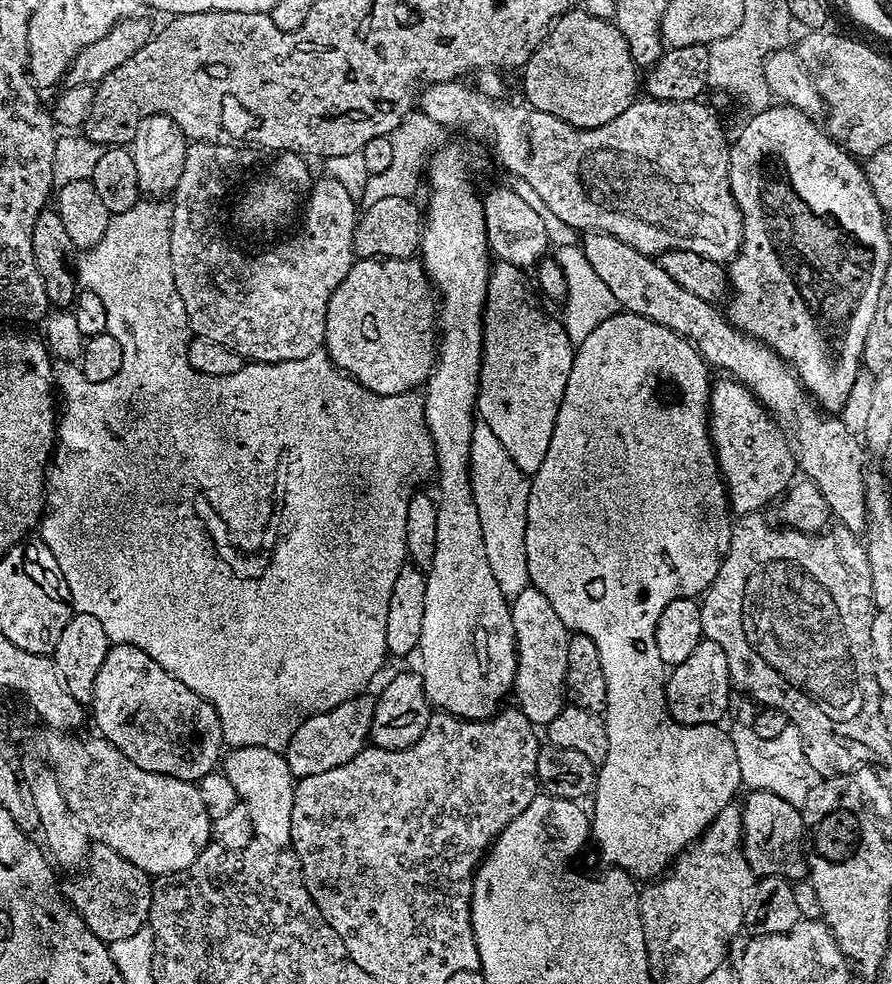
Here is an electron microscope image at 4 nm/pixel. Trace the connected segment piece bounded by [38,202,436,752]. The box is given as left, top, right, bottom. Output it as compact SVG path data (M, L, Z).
M137 202L133 208L126 210L123 214L116 214L111 217L108 229L101 238L101 241L92 248L81 251L76 260L76 276L80 279L80 288L93 292L98 296L102 306L106 308L106 326L108 333L114 338L118 338L118 346L122 346L122 370L110 382L90 382L83 378L68 380L64 385L59 385L58 394L62 399L62 413L58 418L58 440L62 445L68 447L68 453L64 456L64 465L60 468L60 477L56 480L56 492L52 486L45 489L45 501L50 503L50 507L43 513L38 524L38 539L46 546L50 546L50 554L58 562L58 570L64 579L64 585L68 587L68 599L72 601L73 609L79 615L98 618L102 625L102 630L106 630L106 638L112 644L133 644L135 648L140 648L158 666L162 666L174 678L178 678L190 690L194 690L202 697L207 704L218 714L224 744L232 748L245 748L246 746L262 746L275 752L287 749L292 736L296 732L296 727L302 722L302 718L310 716L315 712L328 712L331 708L336 708L340 704L349 703L353 698L361 695L364 688L376 676L376 671L380 668L380 663L386 657L388 647L388 615L390 607L388 603L392 600L392 591L396 588L396 579L400 576L400 571L406 565L407 550L407 512L413 503L412 491L416 484L423 482L427 476L433 475L436 467L436 451L432 445L432 439L428 433L428 425L424 423L424 405L419 399L411 400L411 395L403 396L380 396L370 389L364 388L351 376L340 371L327 351L321 350L310 354L306 358L297 360L283 360L277 364L262 364L259 362L247 363L241 372L233 376L207 376L205 372L199 372L190 362L190 329L186 318L186 306L182 306L182 298L178 294L178 286L174 282L174 270L170 262L170 234L172 233L172 218L169 205L164 202L148 202L144 204Z

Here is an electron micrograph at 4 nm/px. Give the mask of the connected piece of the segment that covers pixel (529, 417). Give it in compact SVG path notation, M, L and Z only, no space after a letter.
M503 262L493 263L488 273L488 299L484 305L484 358L480 361L480 392L476 396L476 411L498 442L502 442L514 466L531 478L538 466L546 462L546 450L550 450L558 406L570 378L574 345L564 333L563 323L556 321L555 324L536 305L524 276L527 276L525 269Z

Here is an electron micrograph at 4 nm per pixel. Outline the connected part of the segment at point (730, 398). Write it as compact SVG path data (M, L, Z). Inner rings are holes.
M731 378L720 379L724 380L718 381L716 389L710 392L712 446L716 453L716 463L724 481L731 511L737 517L747 516L750 512L760 512L763 509L763 504L770 503L776 495L779 497L793 483L794 477L792 475L797 475L798 460L794 455L793 445L790 443L785 429L777 423L772 413L757 400L755 394L747 386Z

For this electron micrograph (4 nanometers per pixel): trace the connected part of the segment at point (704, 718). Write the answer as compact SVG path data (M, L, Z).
M701 639L698 646L694 646L694 654L686 658L686 662L675 665L667 673L664 686L664 702L666 712L675 723L681 726L708 726L712 720L728 704L730 685L726 654L722 646L712 640Z

